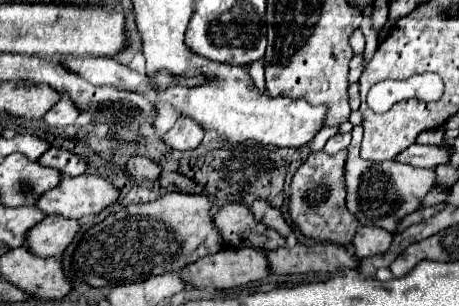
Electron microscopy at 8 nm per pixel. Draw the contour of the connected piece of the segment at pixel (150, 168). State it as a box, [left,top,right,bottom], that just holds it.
[126,155,162,183]

